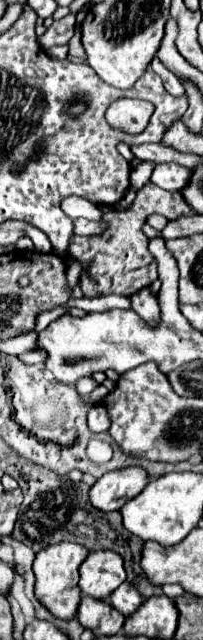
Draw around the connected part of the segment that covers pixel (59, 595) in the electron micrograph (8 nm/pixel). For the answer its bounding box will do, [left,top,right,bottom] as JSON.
[33,542,89,620]

